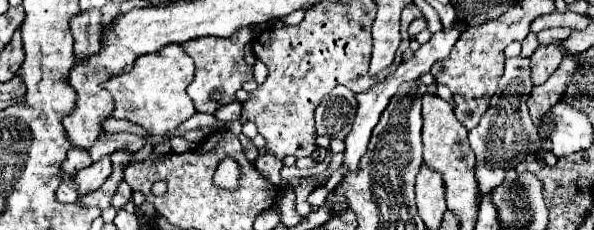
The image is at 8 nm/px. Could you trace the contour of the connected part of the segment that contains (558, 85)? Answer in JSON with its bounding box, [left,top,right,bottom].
[528,53,578,121]

